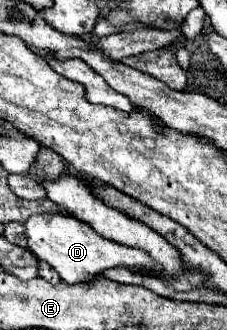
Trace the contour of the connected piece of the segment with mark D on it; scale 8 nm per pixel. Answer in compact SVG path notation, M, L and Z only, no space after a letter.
M32 215L24 223L24 231L28 237L30 251L36 253L38 259L46 261L64 283L76 285L76 283L90 283L96 277L100 277L106 269L126 267L136 275L150 277L150 275L162 275L162 267L152 261L142 249L126 247L114 241L108 241L100 237L88 223L78 221L72 215Z

